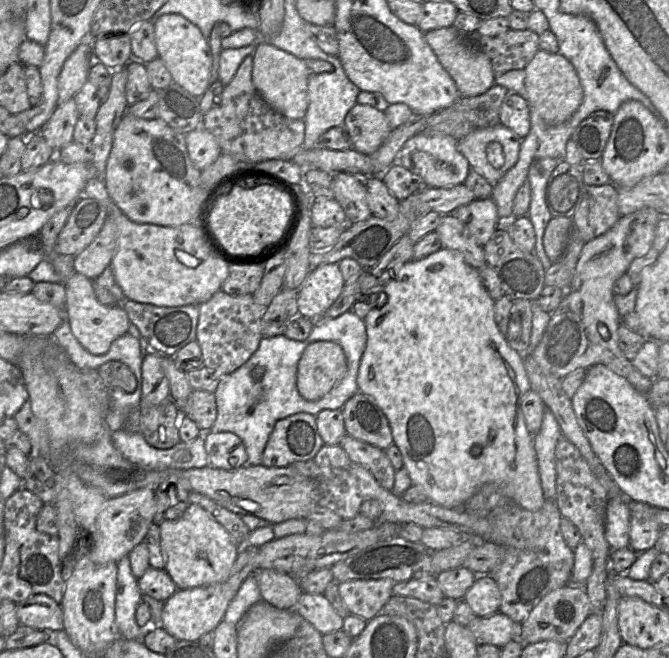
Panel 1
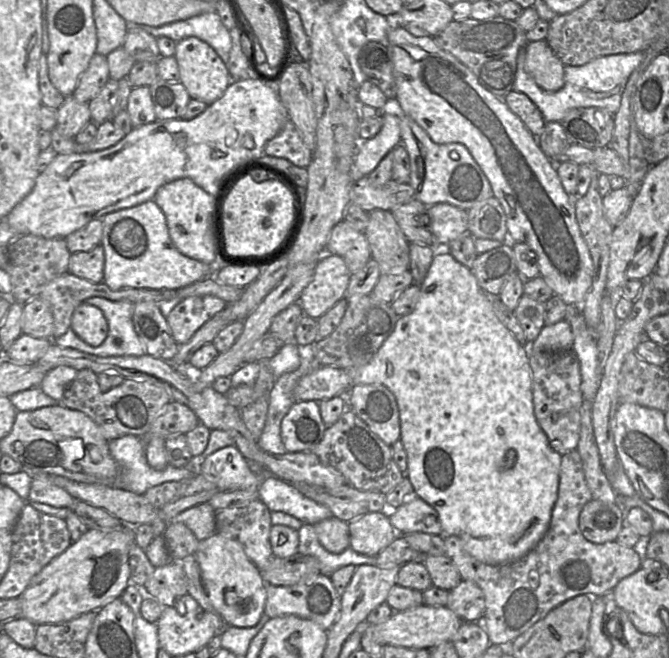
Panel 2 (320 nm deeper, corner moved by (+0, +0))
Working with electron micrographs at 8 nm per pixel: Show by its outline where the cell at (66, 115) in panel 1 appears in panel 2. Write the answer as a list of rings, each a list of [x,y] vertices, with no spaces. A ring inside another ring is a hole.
[[[95,54],[80,77],[72,97],[80,103],[94,99],[110,79],[107,57]]]

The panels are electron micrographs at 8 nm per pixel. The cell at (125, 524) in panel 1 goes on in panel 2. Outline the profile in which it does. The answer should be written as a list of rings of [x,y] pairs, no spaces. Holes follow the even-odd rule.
[[[128,525],[114,530],[89,529],[32,578],[19,596],[22,617],[36,625],[62,623],[83,613],[98,611],[105,604],[121,598],[130,581],[128,562],[133,542],[133,528]]]

